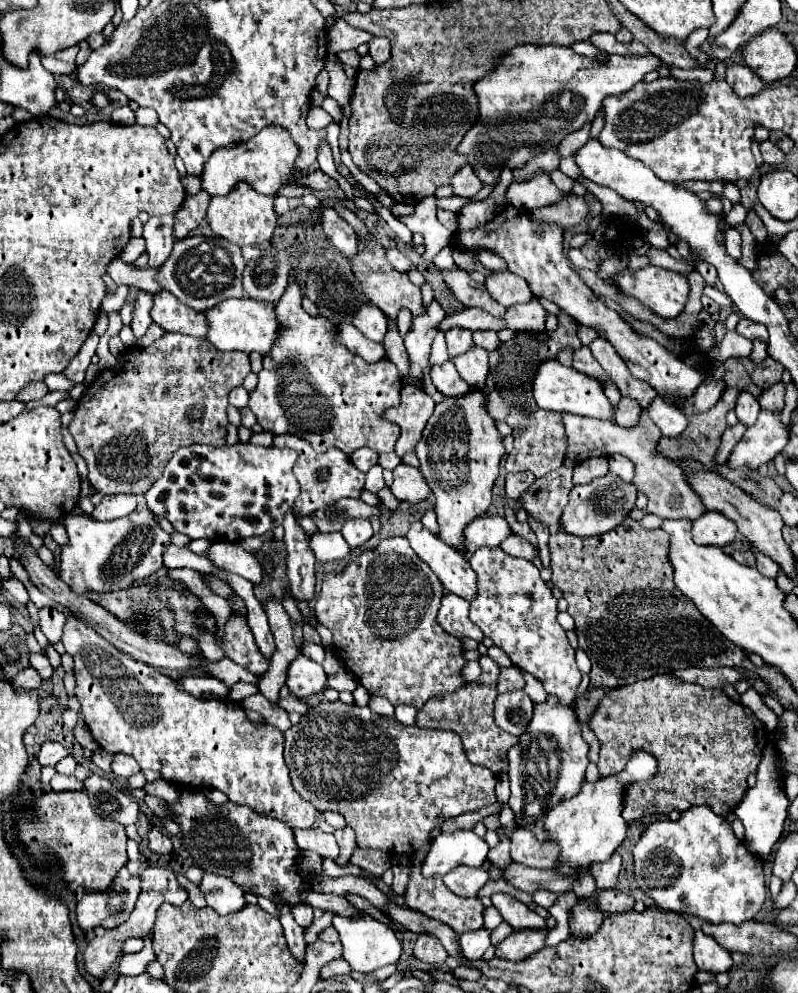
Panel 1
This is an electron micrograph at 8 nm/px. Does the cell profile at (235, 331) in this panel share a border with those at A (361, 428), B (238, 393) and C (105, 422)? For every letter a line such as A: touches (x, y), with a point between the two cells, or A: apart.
A: touches (280, 329)
B: apart
C: touches (224, 351)

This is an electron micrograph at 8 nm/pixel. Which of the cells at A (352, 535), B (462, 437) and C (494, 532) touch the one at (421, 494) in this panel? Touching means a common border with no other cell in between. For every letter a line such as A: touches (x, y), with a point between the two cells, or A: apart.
A: apart
B: touches (426, 482)
C: apart

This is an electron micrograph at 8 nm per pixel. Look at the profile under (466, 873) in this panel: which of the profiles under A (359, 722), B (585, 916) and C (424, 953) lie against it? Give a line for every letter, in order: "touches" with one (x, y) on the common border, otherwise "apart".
A: touches (453, 891)
B: apart
C: apart

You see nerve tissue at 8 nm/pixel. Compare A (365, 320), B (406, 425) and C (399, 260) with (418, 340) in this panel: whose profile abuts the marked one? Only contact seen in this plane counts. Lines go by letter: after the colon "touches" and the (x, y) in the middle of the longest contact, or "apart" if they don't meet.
A: apart
B: touches (414, 385)
C: apart

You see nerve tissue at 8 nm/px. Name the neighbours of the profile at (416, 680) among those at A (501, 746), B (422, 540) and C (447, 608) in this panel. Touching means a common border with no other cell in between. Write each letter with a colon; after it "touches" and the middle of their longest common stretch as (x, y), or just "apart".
A: touches (442, 693)
B: touches (425, 563)
C: touches (442, 625)

